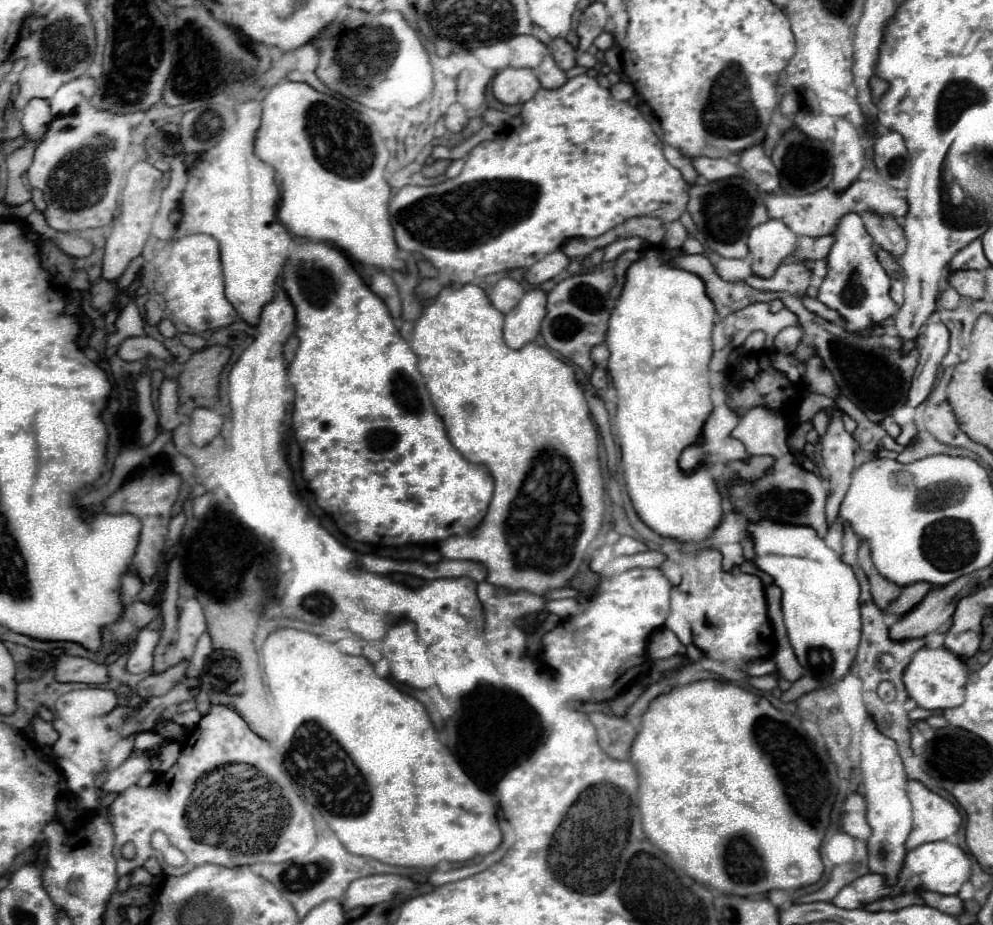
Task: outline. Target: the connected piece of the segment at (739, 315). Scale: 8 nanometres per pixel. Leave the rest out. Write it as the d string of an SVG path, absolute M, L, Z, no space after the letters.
M751 303L751 305L747 305L747 307L739 309L739 311L723 317L723 319L713 327L713 359L711 359L711 369L713 369L713 371L725 371L727 365L729 365L729 363L727 363L727 361L729 361L729 353L731 353L733 349L741 347L741 345L745 343L745 339L747 339L749 333L753 333L753 331L757 331L757 329L765 331L767 337L769 337L769 341L765 343L765 347L771 349L773 337L775 337L781 329L785 329L785 327L789 327L789 325L799 325L797 315L795 315L793 311L789 311L787 307L783 307L781 311L773 313L771 307L769 307L769 303Z

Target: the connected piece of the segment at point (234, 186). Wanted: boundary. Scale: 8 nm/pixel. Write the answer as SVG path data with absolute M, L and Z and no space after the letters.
M245 101L235 105L235 123L231 131L209 151L205 153L191 153L187 155L187 173L189 181L183 191L181 199L181 219L177 223L177 235L191 235L191 233L207 233L215 237L221 245L221 265L225 277L225 297L237 309L239 317L249 325L257 325L261 309L275 297L277 293L277 279L281 269L287 261L287 253L291 247L291 235L277 219L277 201L279 201L279 187L275 183L275 169L263 163L253 153L253 133L257 129L257 121L261 115L259 101Z

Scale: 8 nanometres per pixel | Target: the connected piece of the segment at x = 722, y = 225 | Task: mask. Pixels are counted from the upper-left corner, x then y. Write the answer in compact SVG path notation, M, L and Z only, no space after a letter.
M743 177L715 181L715 183L709 183L705 189L707 191L701 199L701 213L703 213L703 223L705 223L703 231L705 231L705 237L709 243L707 247L721 257L743 259L749 253L749 249L747 249L749 231L755 225L759 225L761 221L767 221L767 215L761 213L761 211L765 211L761 191Z

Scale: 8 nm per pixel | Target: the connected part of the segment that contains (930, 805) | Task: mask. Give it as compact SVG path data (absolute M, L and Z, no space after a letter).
M907 781L907 795L913 805L913 829L905 841L907 849L929 841L943 841L959 831L963 817L957 807L929 791L921 781Z

